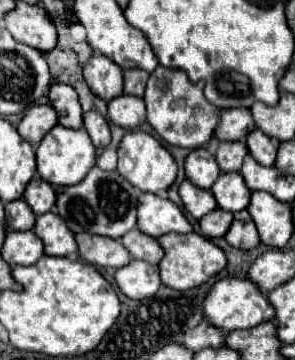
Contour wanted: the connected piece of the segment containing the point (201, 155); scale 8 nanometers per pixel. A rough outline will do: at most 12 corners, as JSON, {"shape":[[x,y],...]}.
{"shape":[[196,148],[186,158],[186,176],[210,190],[220,172],[214,154]]}

